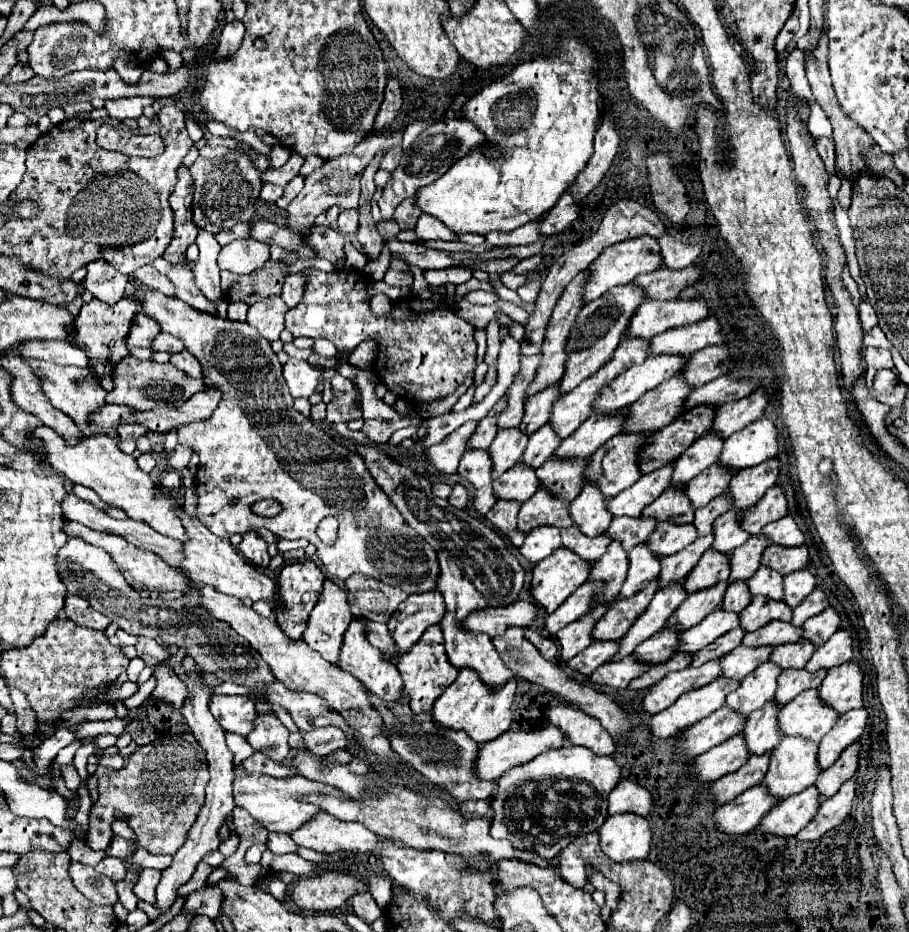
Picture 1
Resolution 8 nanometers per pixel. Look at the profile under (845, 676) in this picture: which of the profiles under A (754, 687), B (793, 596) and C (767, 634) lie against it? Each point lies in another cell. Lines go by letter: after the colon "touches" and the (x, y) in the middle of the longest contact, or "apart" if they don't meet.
A: apart
B: apart
C: apart

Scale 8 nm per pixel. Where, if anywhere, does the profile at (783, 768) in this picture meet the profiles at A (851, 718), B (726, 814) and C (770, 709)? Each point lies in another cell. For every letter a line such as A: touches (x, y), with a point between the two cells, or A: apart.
A: touches (816, 757)
B: touches (767, 793)
C: touches (775, 745)

